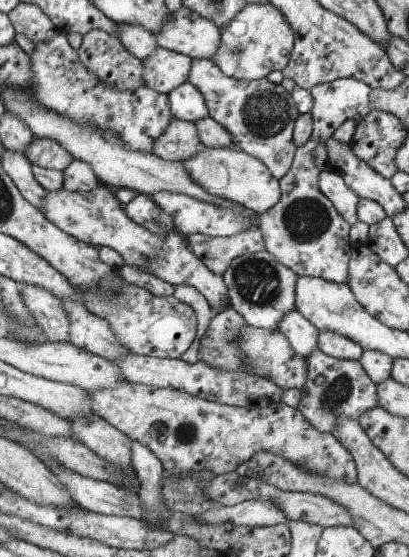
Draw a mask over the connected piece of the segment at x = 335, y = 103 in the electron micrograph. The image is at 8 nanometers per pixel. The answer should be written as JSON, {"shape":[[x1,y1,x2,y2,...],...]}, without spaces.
{"shape":[[344,77,334,79,330,83,324,83,314,86,309,92,312,94,313,106,311,112,310,138,316,143,325,143,325,141,334,135,334,131,348,119,359,122,370,113,370,93,371,87,358,79]]}

